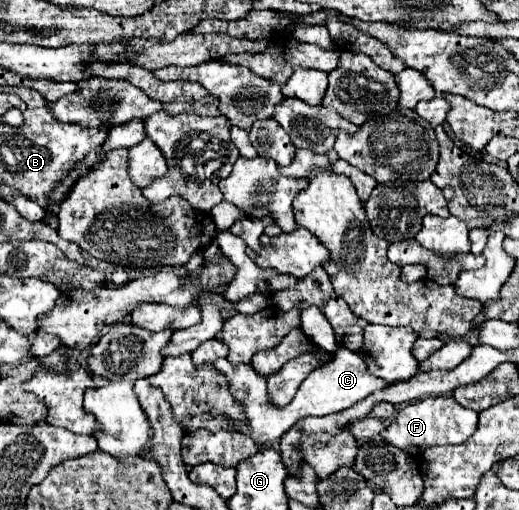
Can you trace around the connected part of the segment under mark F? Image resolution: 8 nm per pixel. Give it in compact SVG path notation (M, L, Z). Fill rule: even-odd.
M438 395L410 403L404 409L400 409L396 419L382 433L382 439L388 441L390 445L396 445L398 449L404 449L406 453L410 453L410 457L420 457L426 449L434 445L464 443L476 431L476 427L478 427L476 411L458 405L452 395Z

